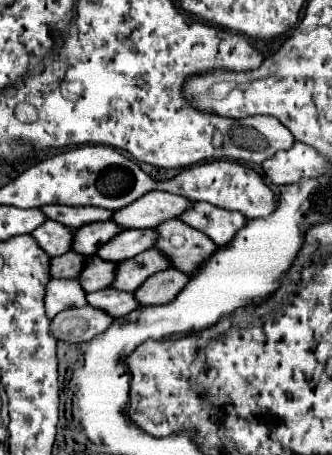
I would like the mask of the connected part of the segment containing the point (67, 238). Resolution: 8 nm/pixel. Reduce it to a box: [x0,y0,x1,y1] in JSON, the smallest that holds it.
[31,221,73,255]

